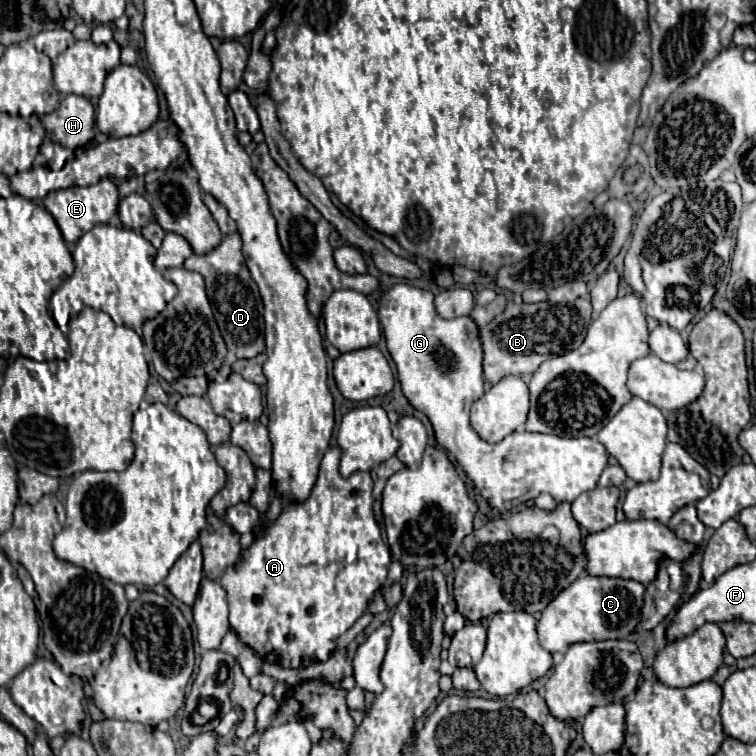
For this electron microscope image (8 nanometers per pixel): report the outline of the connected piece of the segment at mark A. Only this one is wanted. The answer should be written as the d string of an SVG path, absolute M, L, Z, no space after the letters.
M328 448L310 496L302 502L286 500L276 522L262 536L256 536L252 546L242 550L236 564L220 578L228 594L230 630L270 664L306 668L314 662L326 662L336 648L338 636L364 614L372 594L386 582L392 556L374 518L372 478L368 472L342 478L338 462L340 448Z

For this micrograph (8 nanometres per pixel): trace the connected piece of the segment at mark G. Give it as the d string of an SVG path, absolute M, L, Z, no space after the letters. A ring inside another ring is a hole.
M394 284L390 290L382 292L378 300L378 316L384 328L388 352L398 368L398 380L408 402L424 412L432 426L440 446L456 456L468 478L480 490L480 494L488 500L488 504L496 512L510 510L514 506L526 504L534 500L540 492L552 494L556 502L572 502L582 492L592 490L600 472L608 466L608 450L592 436L592 438L564 438L550 434L532 434L532 432L512 432L498 444L484 442L478 432L470 426L470 408L476 398L482 396L482 348L478 338L478 326L472 318L452 318L446 320L436 312L434 294L410 284Z

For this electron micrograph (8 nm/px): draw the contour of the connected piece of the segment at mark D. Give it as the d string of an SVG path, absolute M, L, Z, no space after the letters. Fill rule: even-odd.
M226 234L216 248L202 256L192 254L184 262L184 268L204 276L208 300L212 304L212 312L216 316L216 324L224 336L228 352L236 358L254 358L264 352L264 304L258 286L244 264L240 234Z

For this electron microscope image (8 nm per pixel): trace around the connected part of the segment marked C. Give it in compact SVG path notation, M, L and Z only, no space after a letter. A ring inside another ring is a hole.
M582 574L564 592L560 592L538 620L538 640L548 652L564 654L574 642L622 640L634 634L640 624L646 586L636 580Z

